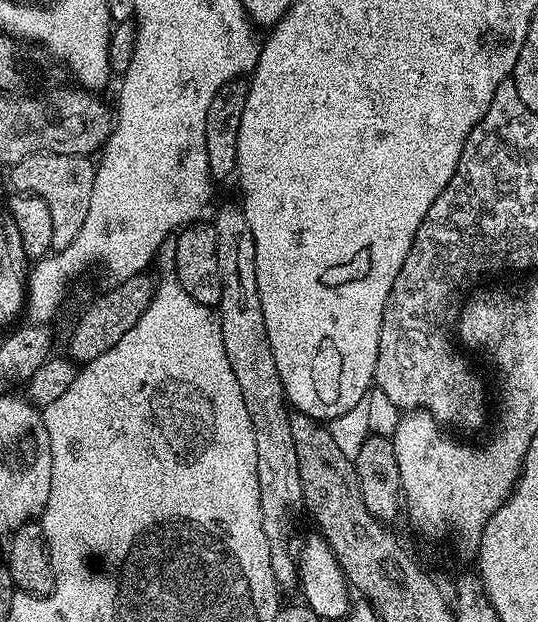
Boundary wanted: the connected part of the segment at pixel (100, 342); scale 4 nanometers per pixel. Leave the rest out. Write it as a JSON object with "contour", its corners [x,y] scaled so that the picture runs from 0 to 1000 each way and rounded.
{"contour":[[[273,439],[243,444],[229,453],[216,453],[193,474],[184,474],[147,506],[139,527],[132,532],[132,547],[125,551],[123,569],[141,585],[152,587],[173,580],[188,568],[210,561],[232,535],[247,526],[281,487],[281,477],[288,473],[290,457],[281,455]]]}

